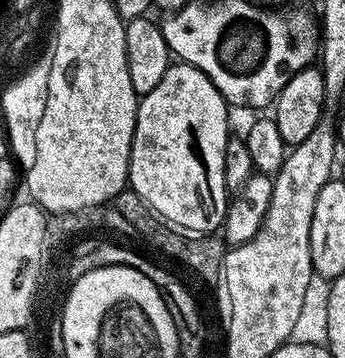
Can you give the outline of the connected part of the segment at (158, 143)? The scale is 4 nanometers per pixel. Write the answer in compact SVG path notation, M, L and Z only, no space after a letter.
M179 61L173 62L172 66L166 69L166 74L162 76L162 81L158 81L158 85L154 85L154 89L150 89L150 93L143 95L137 102L136 128L132 138L128 181L131 190L141 195L160 214L161 220L167 221L173 228L183 229L188 233L212 233L224 222L224 214L228 212L228 204L230 202L230 192L223 179L223 154L226 153L226 145L230 136L228 108L229 104L225 103L222 93L218 93L218 89L212 84L210 77L206 77L206 73L202 73L202 69L198 69L193 63L182 63Z

